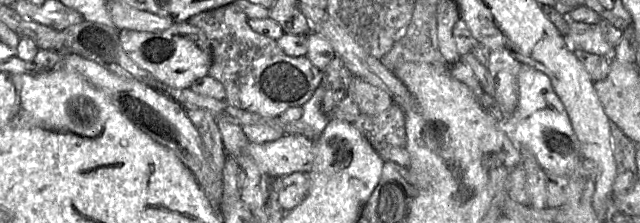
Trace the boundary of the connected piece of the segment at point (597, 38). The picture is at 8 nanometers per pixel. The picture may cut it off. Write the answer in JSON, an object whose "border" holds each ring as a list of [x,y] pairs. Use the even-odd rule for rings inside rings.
{"border":[[[570,21],[565,38],[571,49],[581,49],[599,56],[613,55],[614,47],[607,42],[598,24]]]}

